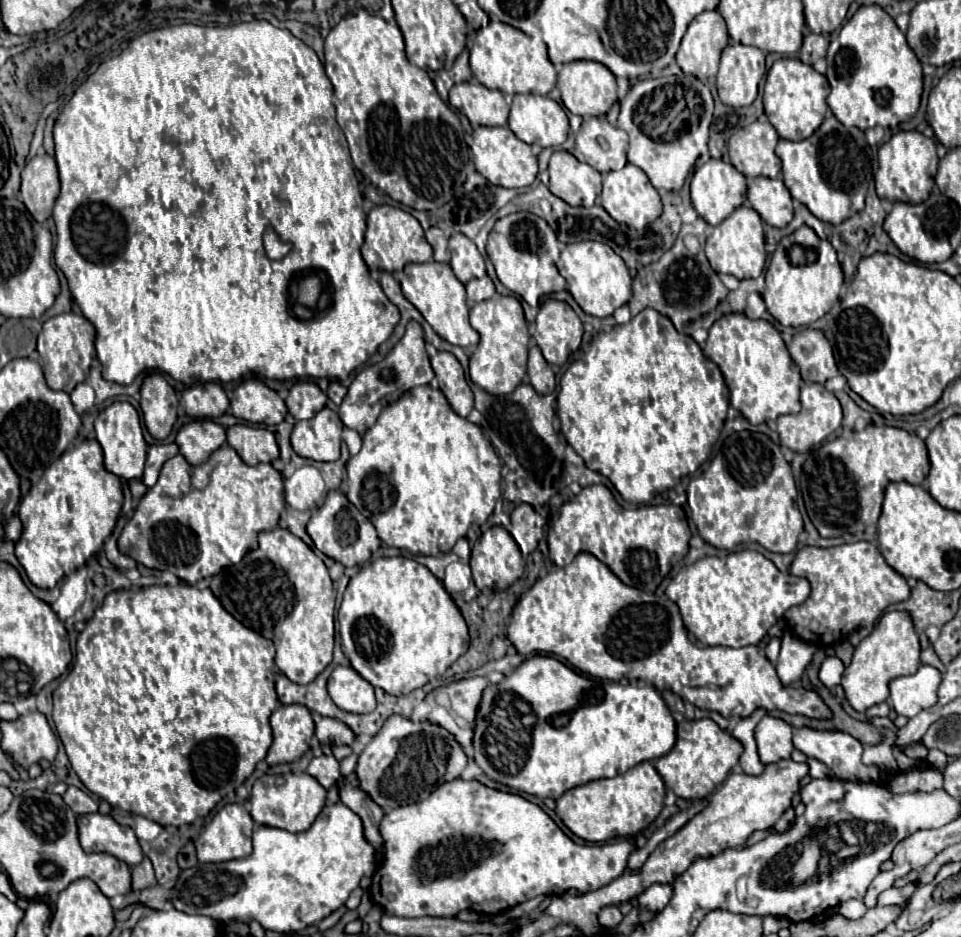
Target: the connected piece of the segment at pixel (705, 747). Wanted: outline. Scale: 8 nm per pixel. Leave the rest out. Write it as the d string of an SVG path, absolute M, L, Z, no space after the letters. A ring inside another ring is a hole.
M693 719L677 725L675 747L667 755L659 757L653 765L657 773L663 777L665 787L669 787L677 797L687 801L697 801L697 799L705 799L709 793L715 791L719 783L723 783L723 779L737 765L741 751L743 751L741 743L733 739L727 731L719 729L715 721Z

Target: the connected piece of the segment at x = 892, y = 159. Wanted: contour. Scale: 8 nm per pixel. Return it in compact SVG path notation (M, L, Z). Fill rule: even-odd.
M899 131L879 149L879 171L875 173L875 189L879 199L923 203L935 185L937 165L939 157L931 139L927 139L919 131Z

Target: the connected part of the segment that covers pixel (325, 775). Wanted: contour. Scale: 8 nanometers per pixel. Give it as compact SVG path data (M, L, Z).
M321 755L321 757L315 757L311 763L309 763L309 769L307 773L311 777L315 777L325 789L331 789L337 779L341 777L339 773L339 761L333 757L333 755Z

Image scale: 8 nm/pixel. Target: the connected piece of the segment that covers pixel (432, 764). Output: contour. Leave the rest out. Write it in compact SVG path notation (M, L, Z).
M391 715L373 741L363 749L357 763L361 789L385 811L423 801L443 783L459 779L467 767L467 755L459 741L435 723L413 723L401 715Z

